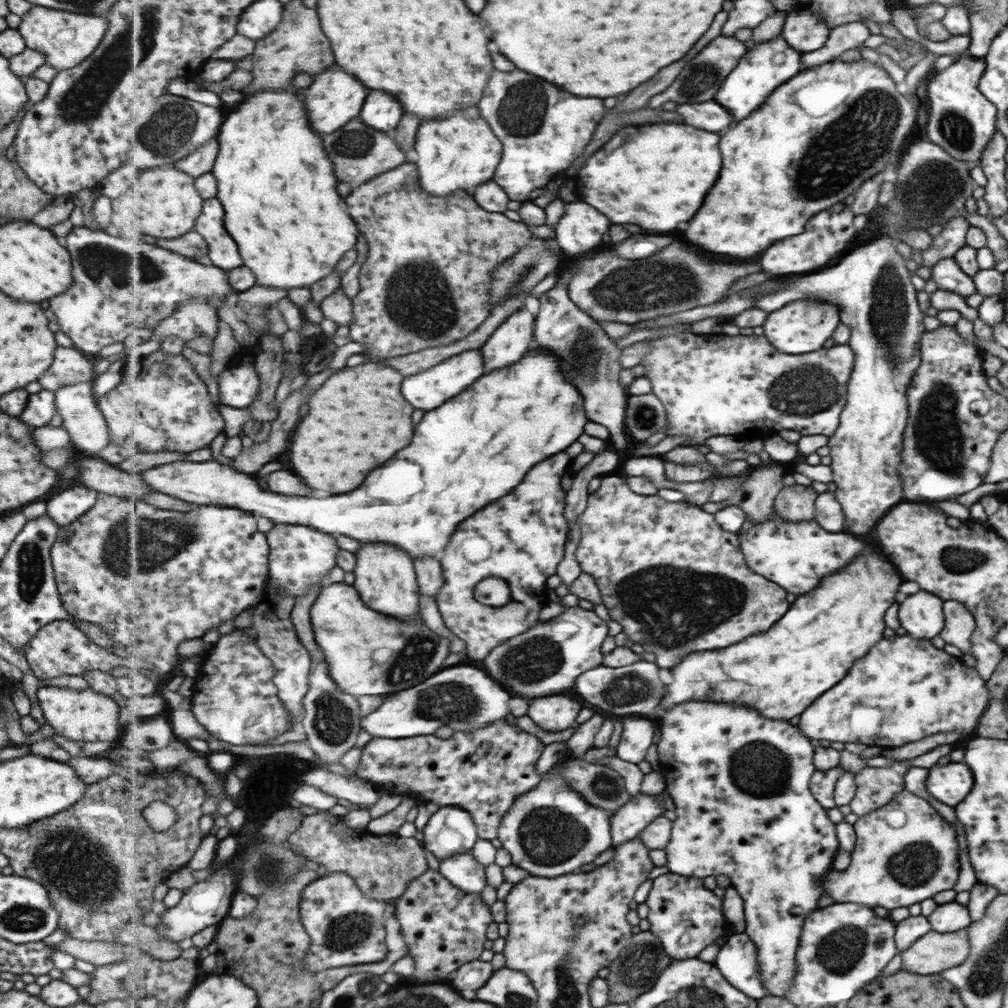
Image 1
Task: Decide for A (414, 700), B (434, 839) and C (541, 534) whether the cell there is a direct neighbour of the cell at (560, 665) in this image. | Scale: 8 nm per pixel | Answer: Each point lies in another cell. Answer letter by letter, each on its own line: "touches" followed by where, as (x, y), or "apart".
A: touches (498, 683)
B: apart
C: touches (510, 638)

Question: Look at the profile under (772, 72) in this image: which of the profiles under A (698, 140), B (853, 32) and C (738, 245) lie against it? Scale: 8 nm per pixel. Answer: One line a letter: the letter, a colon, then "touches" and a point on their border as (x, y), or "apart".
A: apart
B: touches (802, 61)
C: touches (764, 101)

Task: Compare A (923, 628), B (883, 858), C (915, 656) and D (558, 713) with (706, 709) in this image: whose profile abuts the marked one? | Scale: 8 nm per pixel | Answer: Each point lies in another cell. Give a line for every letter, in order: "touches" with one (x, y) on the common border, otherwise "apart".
A: apart
B: touches (823, 880)
C: touches (802, 732)
D: apart

